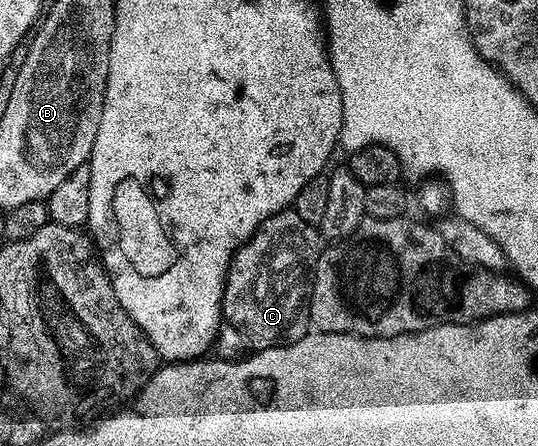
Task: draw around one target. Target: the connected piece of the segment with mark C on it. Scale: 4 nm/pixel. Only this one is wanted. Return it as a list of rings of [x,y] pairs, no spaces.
[[[286,208],[280,213],[275,213],[270,219],[266,219],[254,231],[254,235],[246,244],[232,256],[232,262],[228,265],[228,273],[224,276],[224,297],[220,301],[222,317],[227,324],[237,329],[245,342],[253,350],[272,349],[275,345],[288,345],[291,341],[302,339],[310,331],[310,318],[308,316],[308,302],[312,299],[312,274],[316,267],[316,260],[320,258],[322,252],[322,234],[317,226],[306,223],[306,219],[302,219],[291,208]]]

